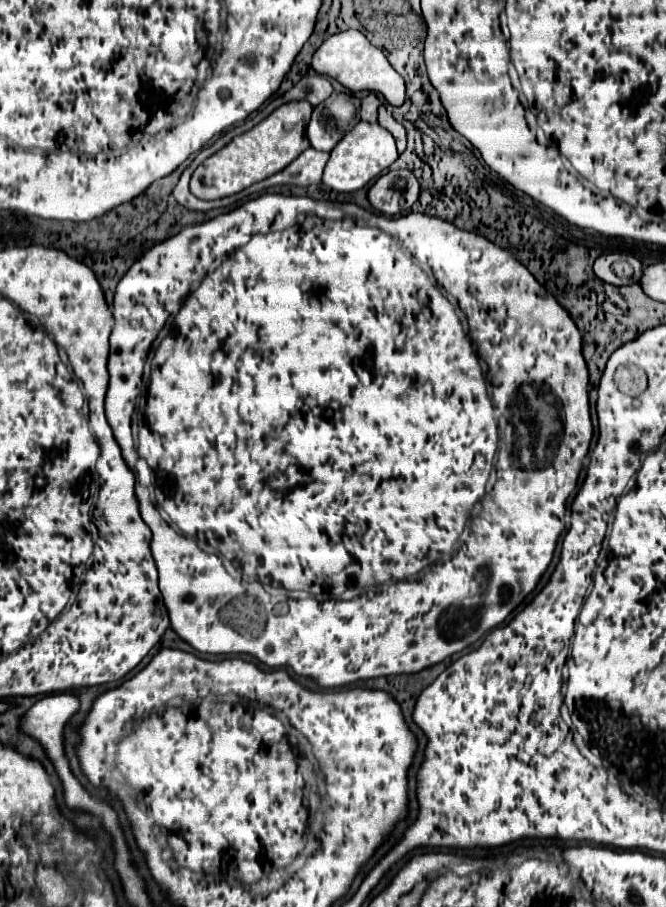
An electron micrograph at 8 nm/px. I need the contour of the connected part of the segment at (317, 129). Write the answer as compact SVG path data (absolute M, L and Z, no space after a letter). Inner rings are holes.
M332 93L324 103L314 107L306 135L314 149L332 151L334 145L352 129L358 119L360 99L354 93Z

